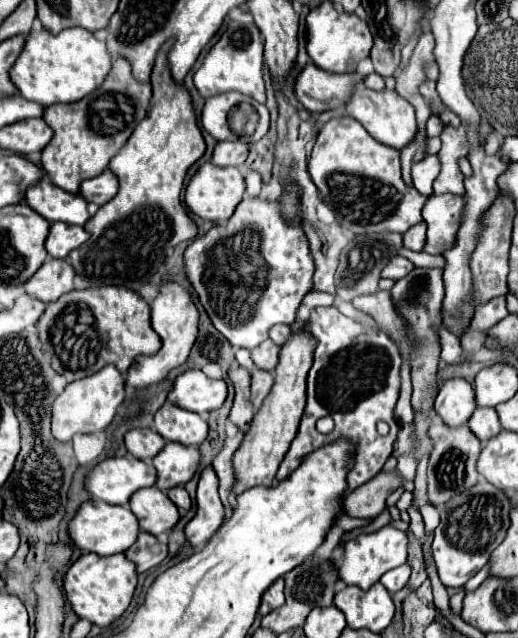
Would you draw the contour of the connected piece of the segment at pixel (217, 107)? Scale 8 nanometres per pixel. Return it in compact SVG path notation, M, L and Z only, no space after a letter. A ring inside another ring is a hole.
M223 93L223 95L215 95L207 99L201 113L201 123L205 131L217 141L241 141L241 137L229 129L227 113L233 105L243 101L249 101L249 99L243 97L241 93Z

